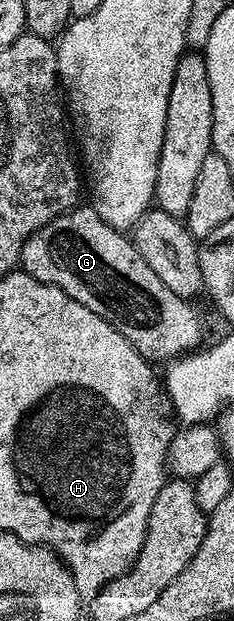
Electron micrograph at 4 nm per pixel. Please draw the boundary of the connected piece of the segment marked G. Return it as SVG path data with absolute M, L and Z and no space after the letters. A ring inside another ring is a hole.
M78 205L71 211L64 211L59 217L31 233L31 237L27 237L27 241L21 246L19 267L31 277L63 289L67 297L79 301L79 305L87 305L91 313L99 313L99 317L119 329L119 333L123 333L123 337L127 337L127 341L135 345L144 359L172 361L192 352L200 344L197 342L201 339L201 319L193 308L194 304L171 293L171 289L167 289L167 285L163 285L163 281L155 277L151 265L143 261L132 238L107 225L107 221L99 217L92 205Z

